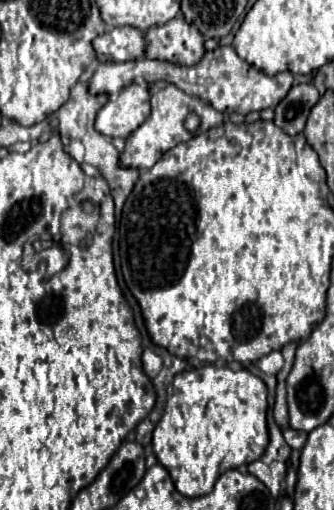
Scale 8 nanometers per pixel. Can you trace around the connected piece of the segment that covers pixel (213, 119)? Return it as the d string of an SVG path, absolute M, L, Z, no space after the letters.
M166 85L162 91L152 95L152 113L130 137L126 137L126 147L120 153L120 167L132 167L132 169L138 169L142 173L142 171L150 169L152 165L156 165L156 161L168 149L174 149L178 143L192 139L194 133L184 129L184 119L190 111L198 113L202 119L200 133L206 133L208 129L224 123L224 115L220 111L216 111L216 109L212 109L212 105L200 101L200 97L192 97L192 95L184 93L176 85Z

